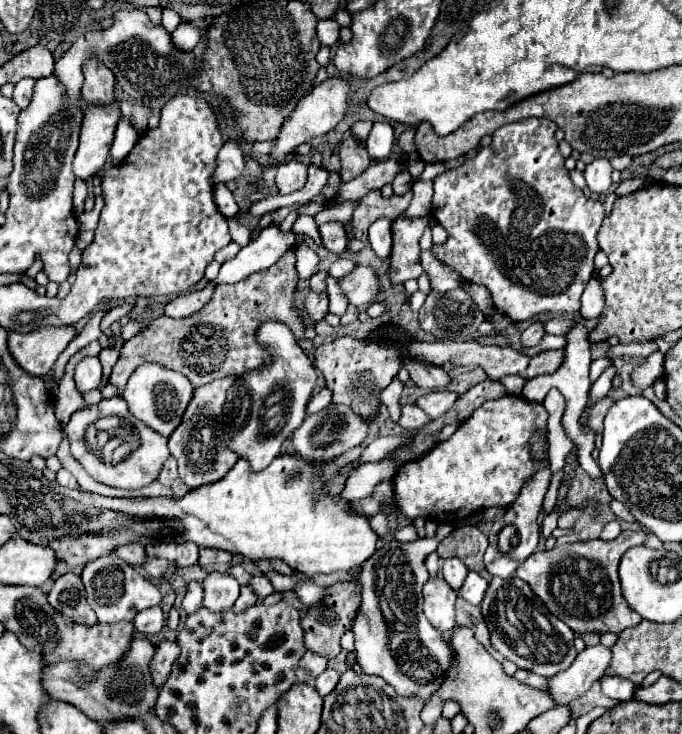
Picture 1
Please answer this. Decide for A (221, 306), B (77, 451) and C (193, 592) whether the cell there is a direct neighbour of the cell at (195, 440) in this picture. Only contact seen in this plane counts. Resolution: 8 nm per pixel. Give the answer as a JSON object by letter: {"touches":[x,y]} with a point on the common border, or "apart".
{"A":{"touches":[215,379]},"B":{"touches":[167,447]},"C":"apart"}

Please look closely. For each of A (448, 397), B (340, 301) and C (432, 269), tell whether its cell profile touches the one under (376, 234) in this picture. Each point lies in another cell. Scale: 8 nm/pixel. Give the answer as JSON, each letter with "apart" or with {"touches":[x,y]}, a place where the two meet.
{"A":"apart","B":"apart","C":"apart"}

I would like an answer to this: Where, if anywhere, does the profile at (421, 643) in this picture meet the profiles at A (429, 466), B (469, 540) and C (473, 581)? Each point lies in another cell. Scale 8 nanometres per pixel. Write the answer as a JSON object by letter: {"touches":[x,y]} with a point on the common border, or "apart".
{"A":{"touches":[448,523]},"B":{"touches":[442,538]},"C":"apart"}

